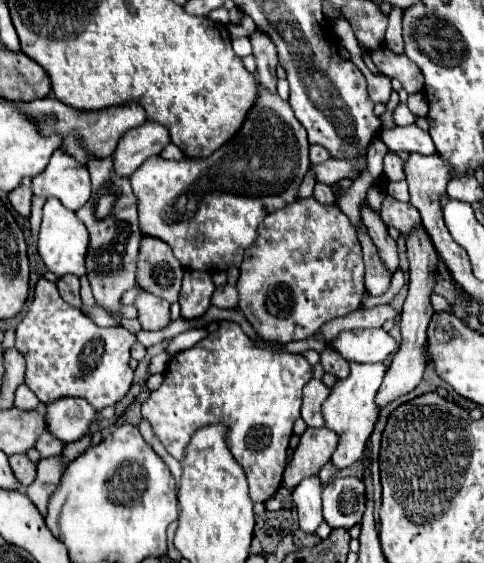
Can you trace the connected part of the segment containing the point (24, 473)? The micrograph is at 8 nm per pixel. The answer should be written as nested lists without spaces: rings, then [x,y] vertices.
[[[25,454],[9,456],[9,464],[11,464],[13,474],[17,476],[17,480],[21,480],[21,484],[29,486],[35,480],[35,464]]]

